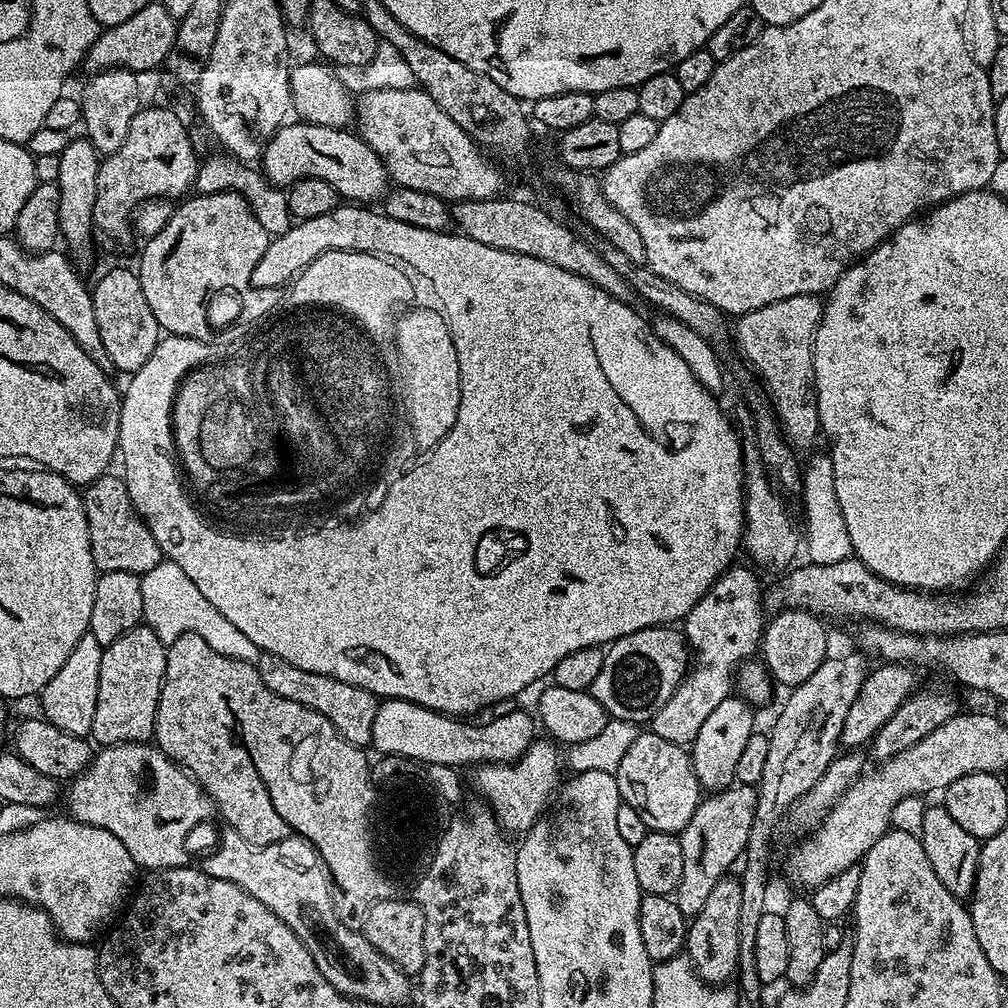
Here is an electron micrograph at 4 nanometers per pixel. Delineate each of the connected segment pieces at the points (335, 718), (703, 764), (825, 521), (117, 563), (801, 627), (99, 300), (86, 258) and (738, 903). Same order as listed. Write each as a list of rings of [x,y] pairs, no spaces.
[[[261,652],[260,659],[255,665],[262,682],[266,682],[266,690],[274,690],[278,698],[290,698],[290,702],[298,702],[322,714],[339,730],[340,736],[346,738],[346,742],[363,749],[371,745],[374,714],[378,703],[377,697],[372,693],[350,682],[330,678],[326,674],[314,674],[310,670],[302,670],[294,666],[294,662],[286,662],[286,658],[278,658],[278,654]]]
[[[733,694],[727,696],[706,717],[706,723],[702,726],[702,730],[698,730],[698,738],[690,745],[692,765],[701,789],[723,790],[735,781],[738,757],[746,747],[746,742],[750,742],[752,733],[757,727],[752,712],[754,712],[753,705],[739,695]]]
[[[818,454],[803,467],[802,492],[800,502],[804,506],[804,548],[808,550],[807,559],[818,565],[832,565],[834,562],[849,559],[853,555],[850,534],[847,533],[846,520],[834,490],[834,466],[831,455]]]
[[[112,475],[98,477],[82,492],[96,567],[100,572],[126,570],[137,574],[154,570],[154,566],[158,566],[162,559],[158,542],[154,542],[154,534],[150,534],[148,525],[136,513],[136,507],[130,502],[130,494],[123,479],[119,475]]]
[[[784,608],[773,616],[776,617],[773,620],[771,617],[765,623],[758,648],[768,675],[777,685],[785,684],[785,689],[791,690],[806,682],[806,678],[810,678],[810,674],[814,674],[814,670],[818,670],[818,666],[829,659],[828,632],[824,629],[825,621],[821,617],[803,608]]]
[[[112,268],[96,285],[91,285],[90,291],[98,334],[102,334],[102,346],[106,346],[106,354],[110,354],[112,368],[121,368],[125,374],[137,372],[142,362],[154,354],[162,338],[162,329],[154,318],[154,310],[150,310],[146,294],[142,294],[139,275],[133,269],[131,272],[128,268]]]
[[[72,138],[60,153],[58,178],[56,185],[60,191],[58,200],[58,222],[60,223],[59,239],[77,269],[84,267],[92,260],[92,232],[94,233],[94,202],[98,202],[98,170],[101,155],[96,147],[86,138]]]
[[[725,878],[714,886],[714,891],[706,898],[702,910],[688,920],[686,955],[692,968],[713,986],[724,986],[737,973],[738,962],[738,921],[742,907],[742,886],[739,879]]]

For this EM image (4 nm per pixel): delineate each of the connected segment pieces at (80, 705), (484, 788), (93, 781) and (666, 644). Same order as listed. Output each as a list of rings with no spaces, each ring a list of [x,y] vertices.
[[[87,632],[78,638],[78,646],[70,650],[70,658],[62,662],[62,670],[46,682],[46,686],[38,693],[43,719],[49,720],[58,730],[66,730],[66,734],[87,737],[94,726],[94,706],[98,706],[98,673],[102,671],[102,654],[105,645]]]
[[[533,739],[532,745],[514,764],[482,764],[475,769],[476,777],[472,784],[480,791],[479,799],[492,809],[501,828],[509,834],[529,832],[559,793],[562,752],[551,739],[543,739]]]
[[[151,743],[143,744],[110,744],[101,747],[99,751],[93,755],[91,762],[83,772],[73,776],[66,788],[66,800],[68,796],[68,812],[67,815],[73,820],[89,824],[90,826],[98,826],[102,830],[110,830],[110,834],[114,834],[114,838],[118,838],[118,842],[122,842],[122,846],[126,846],[126,850],[130,850],[130,858],[134,858],[137,869],[152,868],[151,870],[163,870],[165,868],[179,868],[185,863],[184,847],[188,844],[188,835],[199,826],[203,820],[208,820],[214,816],[214,805],[208,795],[200,789],[200,784],[192,777],[181,765],[175,764],[174,761],[167,756],[159,748]]]
[[[661,626],[626,634],[607,645],[602,670],[594,678],[592,696],[613,720],[625,720],[637,726],[647,725],[670,702],[670,694],[688,675],[690,645],[676,626]]]

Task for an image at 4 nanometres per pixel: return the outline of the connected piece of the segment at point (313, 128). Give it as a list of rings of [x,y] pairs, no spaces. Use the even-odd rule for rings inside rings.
[[[288,122],[280,127],[264,147],[262,171],[271,184],[291,186],[300,180],[305,180],[307,176],[322,178],[330,182],[330,186],[334,186],[337,194],[348,202],[376,202],[372,200],[379,201],[389,191],[390,177],[382,158],[378,158],[378,154],[374,154],[374,150],[370,150],[370,146],[366,146],[366,142],[355,131],[303,122],[292,123]]]

